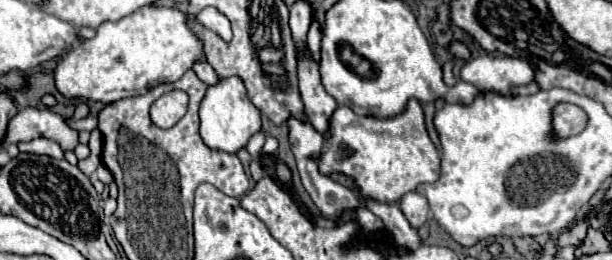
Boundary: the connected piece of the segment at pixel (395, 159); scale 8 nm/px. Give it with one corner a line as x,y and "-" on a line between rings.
409,99
405,109
393,117
357,115
347,105
339,105
329,119
325,151
317,165
327,177
333,173
349,177
363,201
379,203
395,203
417,185
439,179
439,153
427,135
423,109
415,99

